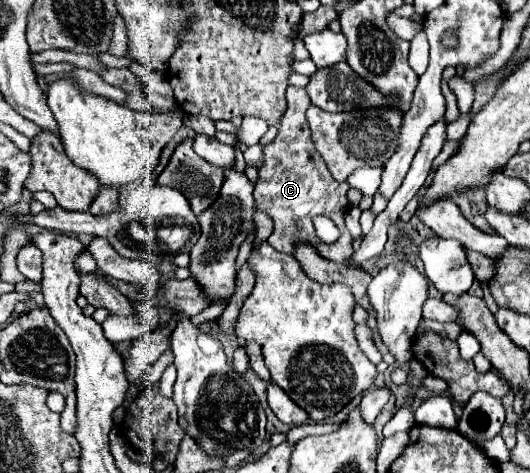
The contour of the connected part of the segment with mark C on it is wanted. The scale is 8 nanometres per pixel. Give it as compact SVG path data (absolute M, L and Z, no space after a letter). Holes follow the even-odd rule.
M288 86L286 90L286 102L288 108L282 116L282 126L278 130L278 136L264 146L264 160L262 166L258 168L258 182L254 188L254 200L256 200L256 210L266 212L272 222L274 230L268 242L280 250L280 252L294 252L294 242L308 240L314 248L318 248L324 258L330 258L334 262L348 262L352 258L352 236L344 228L344 214L350 208L350 202L346 198L348 184L336 184L332 174L328 172L322 156L318 154L312 132L306 120L306 110L310 108L310 100L304 88ZM314 216L326 216L330 218L342 236L326 244L316 236L314 230Z

